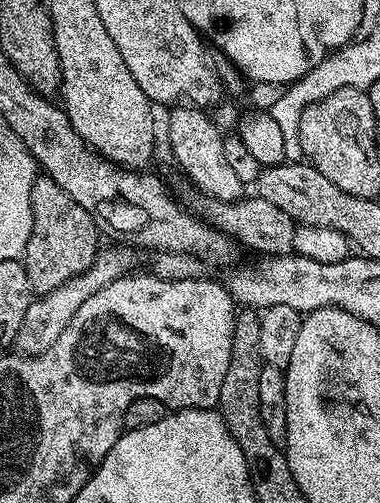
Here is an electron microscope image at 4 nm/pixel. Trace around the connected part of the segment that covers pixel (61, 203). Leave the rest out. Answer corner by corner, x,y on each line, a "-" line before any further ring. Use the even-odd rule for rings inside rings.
45,176
35,177
32,188
34,228
28,240
24,265
28,272
31,291
41,296
60,288
68,280
81,276
100,253
100,227
88,211
80,208
68,192

